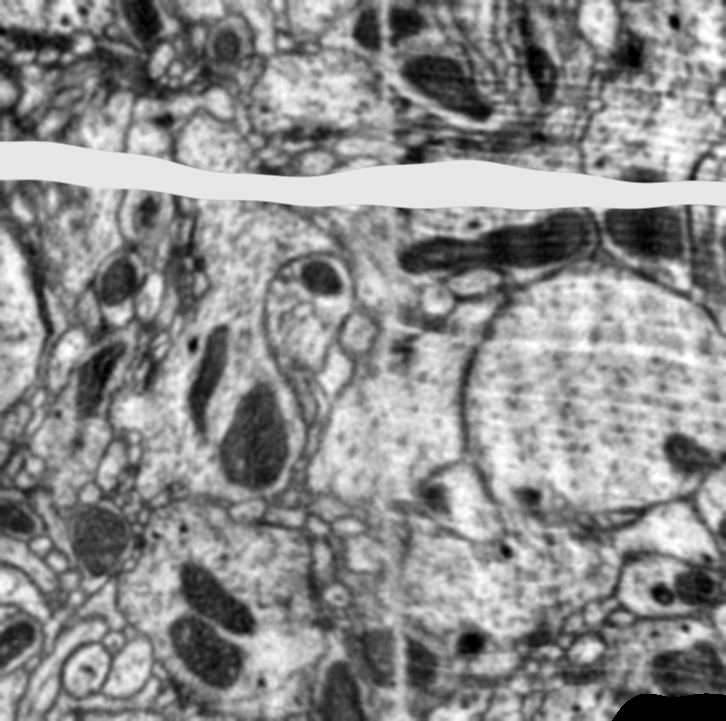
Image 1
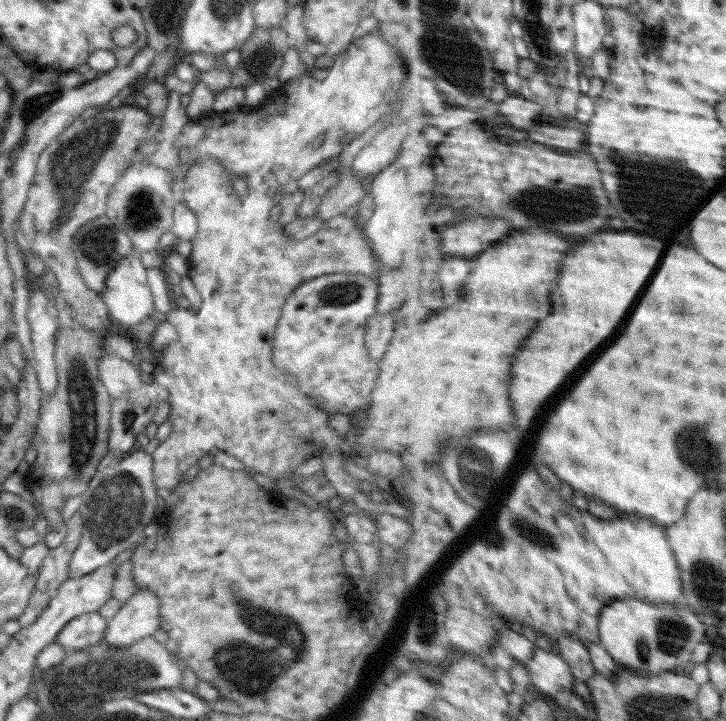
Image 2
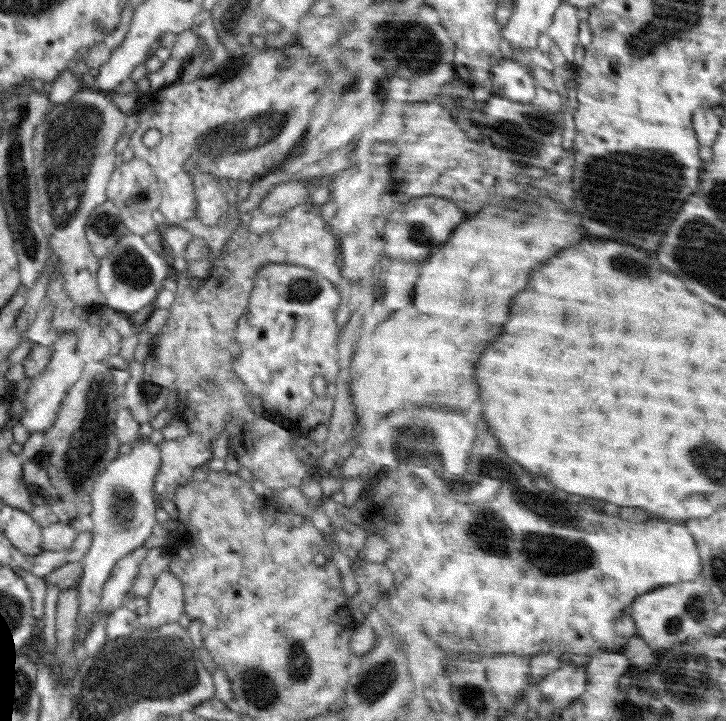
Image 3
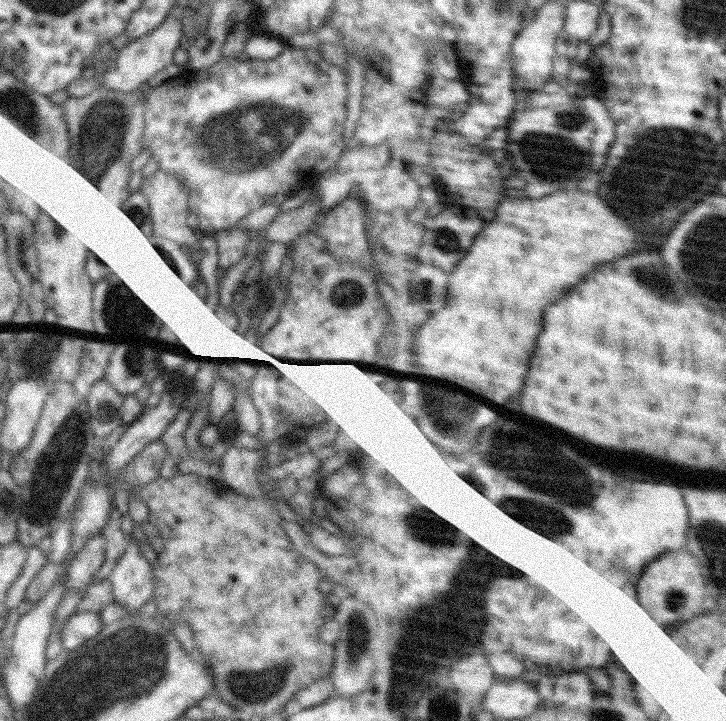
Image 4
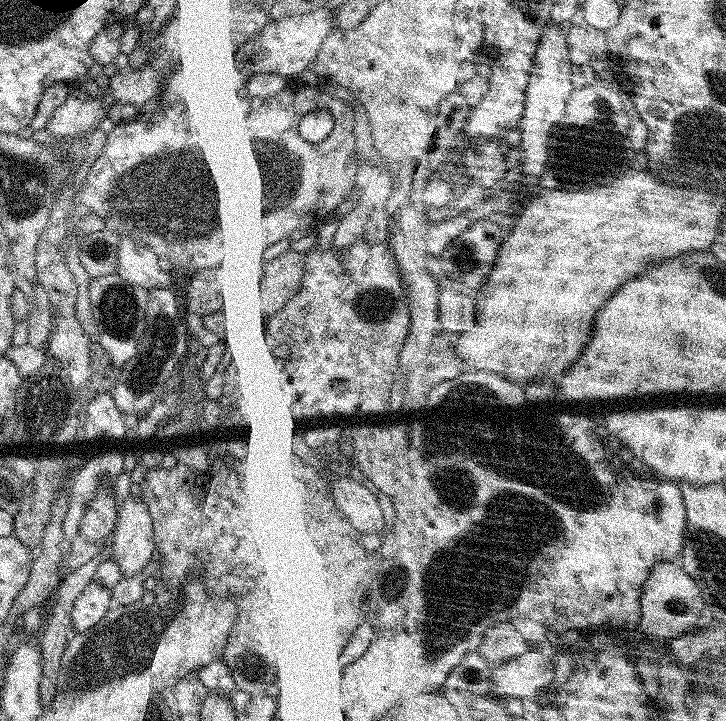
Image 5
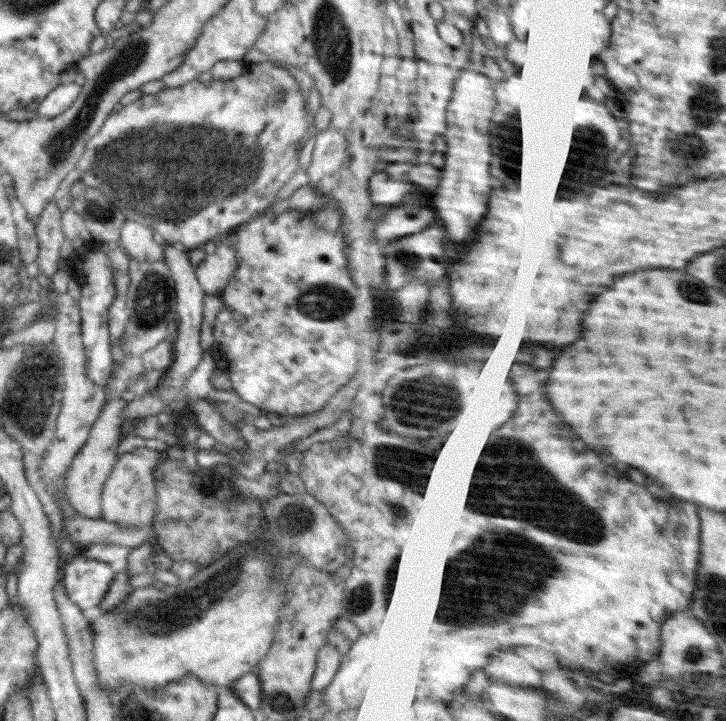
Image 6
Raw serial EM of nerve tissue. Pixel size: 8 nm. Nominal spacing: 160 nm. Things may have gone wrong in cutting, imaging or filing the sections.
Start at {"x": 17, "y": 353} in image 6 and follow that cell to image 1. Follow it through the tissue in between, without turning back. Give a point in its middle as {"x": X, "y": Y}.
{"x": 3, "y": 548}

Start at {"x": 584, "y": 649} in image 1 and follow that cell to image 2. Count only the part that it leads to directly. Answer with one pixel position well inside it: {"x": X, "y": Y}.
{"x": 550, "y": 671}

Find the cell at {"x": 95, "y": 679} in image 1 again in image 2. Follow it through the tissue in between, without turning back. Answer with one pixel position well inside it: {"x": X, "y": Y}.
{"x": 83, "y": 633}

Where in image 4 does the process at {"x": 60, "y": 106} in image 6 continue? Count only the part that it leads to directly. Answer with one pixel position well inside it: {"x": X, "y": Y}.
{"x": 142, "y": 58}

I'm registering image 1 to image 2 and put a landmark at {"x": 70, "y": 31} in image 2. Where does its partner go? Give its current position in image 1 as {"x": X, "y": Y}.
{"x": 53, "y": 9}

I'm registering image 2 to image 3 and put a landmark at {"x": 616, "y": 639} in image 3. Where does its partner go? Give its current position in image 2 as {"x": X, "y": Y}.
{"x": 585, "y": 653}

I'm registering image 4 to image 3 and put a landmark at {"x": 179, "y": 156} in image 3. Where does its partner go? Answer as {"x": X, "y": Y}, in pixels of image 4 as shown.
{"x": 217, "y": 147}

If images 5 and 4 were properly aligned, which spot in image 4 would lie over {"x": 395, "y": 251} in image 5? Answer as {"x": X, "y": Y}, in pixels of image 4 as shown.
{"x": 378, "y": 240}

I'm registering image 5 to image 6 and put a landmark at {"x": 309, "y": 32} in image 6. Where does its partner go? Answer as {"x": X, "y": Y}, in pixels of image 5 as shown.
{"x": 354, "y": 59}

